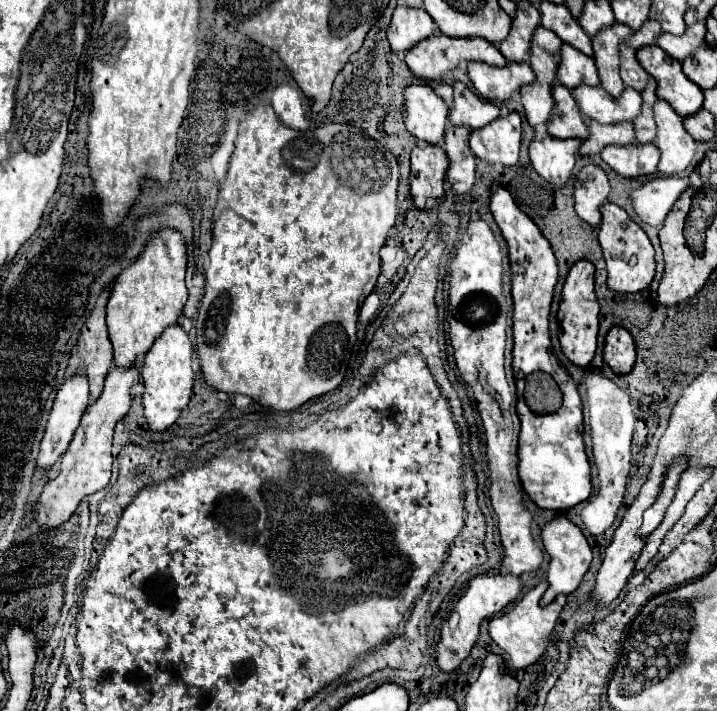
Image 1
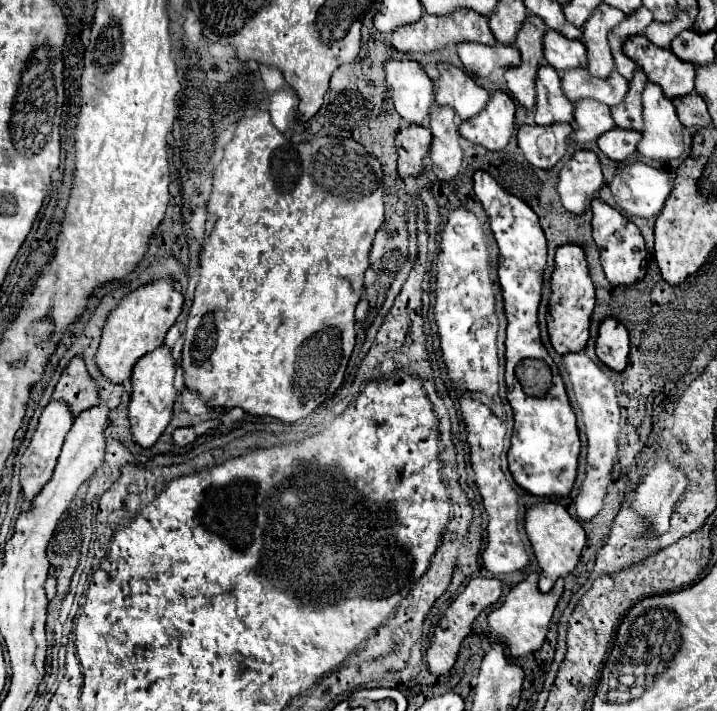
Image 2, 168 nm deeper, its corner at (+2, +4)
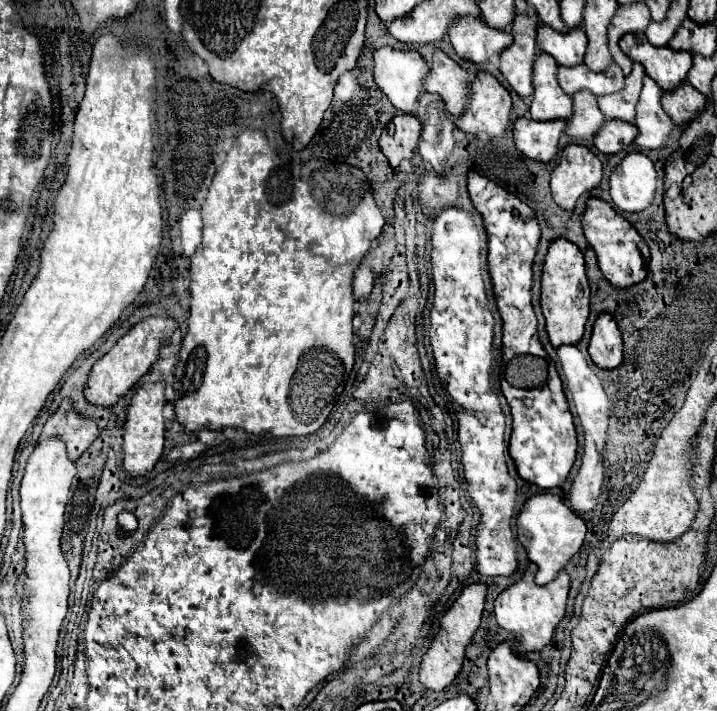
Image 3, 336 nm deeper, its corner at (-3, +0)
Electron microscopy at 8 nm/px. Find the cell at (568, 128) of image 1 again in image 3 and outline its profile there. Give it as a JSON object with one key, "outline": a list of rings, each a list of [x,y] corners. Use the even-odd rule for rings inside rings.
{"outline":[[[541,52],[535,58],[535,92],[531,100],[531,118],[535,120],[567,120],[571,118],[573,100],[557,84],[557,64],[553,56]]]}

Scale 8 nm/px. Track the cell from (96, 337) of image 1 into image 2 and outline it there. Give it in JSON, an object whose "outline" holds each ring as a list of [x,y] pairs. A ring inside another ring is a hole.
{"outline":[[[74,356],[64,368],[52,400],[64,400],[74,416],[98,404],[98,384],[86,370],[86,362],[82,356]]]}

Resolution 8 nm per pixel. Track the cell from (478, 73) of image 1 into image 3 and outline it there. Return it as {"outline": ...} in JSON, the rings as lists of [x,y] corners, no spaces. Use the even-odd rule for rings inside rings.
{"outline":[[[465,16],[463,20],[455,20],[455,24],[451,24],[449,40],[461,58],[485,62],[491,54],[501,54],[501,50],[513,42],[513,36],[487,26],[483,18],[475,20],[473,16]]]}

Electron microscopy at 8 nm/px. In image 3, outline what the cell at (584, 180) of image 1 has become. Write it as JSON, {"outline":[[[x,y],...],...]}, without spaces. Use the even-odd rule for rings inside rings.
{"outline":[[[567,144],[561,152],[559,164],[551,172],[551,192],[557,206],[573,210],[583,192],[599,186],[603,168],[599,158],[585,146]]]}

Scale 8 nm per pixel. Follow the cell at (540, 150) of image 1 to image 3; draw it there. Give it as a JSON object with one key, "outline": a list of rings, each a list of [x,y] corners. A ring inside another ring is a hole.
{"outline":[[[517,118],[513,122],[513,140],[515,146],[529,158],[539,162],[549,162],[557,156],[559,136],[565,130],[565,120],[527,120]]]}

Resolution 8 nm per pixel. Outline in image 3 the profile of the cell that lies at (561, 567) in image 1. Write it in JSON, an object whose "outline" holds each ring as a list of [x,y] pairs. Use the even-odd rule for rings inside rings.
{"outline":[[[535,494],[521,506],[517,516],[517,536],[527,550],[529,560],[537,564],[535,584],[547,584],[557,576],[557,572],[571,560],[571,556],[579,552],[585,532],[585,522],[555,494]]]}

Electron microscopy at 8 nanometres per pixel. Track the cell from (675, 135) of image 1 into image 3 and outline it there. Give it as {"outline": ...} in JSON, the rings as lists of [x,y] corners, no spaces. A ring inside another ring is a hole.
{"outline":[[[645,76],[643,90],[637,104],[637,116],[635,116],[637,118],[635,126],[639,128],[635,144],[641,150],[661,148],[675,128],[673,120],[661,108],[661,96],[663,90],[649,76]]]}

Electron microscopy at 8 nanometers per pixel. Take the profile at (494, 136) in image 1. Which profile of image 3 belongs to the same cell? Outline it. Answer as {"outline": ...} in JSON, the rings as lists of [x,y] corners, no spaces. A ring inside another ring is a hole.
{"outline":[[[477,72],[469,90],[467,112],[455,118],[455,126],[471,134],[487,132],[489,136],[501,136],[509,124],[511,112],[507,88],[501,86],[493,74]]]}

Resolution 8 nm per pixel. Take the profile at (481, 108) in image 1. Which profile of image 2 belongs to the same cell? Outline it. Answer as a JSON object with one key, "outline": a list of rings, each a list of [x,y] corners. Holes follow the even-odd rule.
{"outline":[[[438,64],[438,70],[440,86],[436,88],[436,102],[440,106],[454,108],[462,120],[470,120],[486,108],[490,94],[466,72],[452,64]]]}

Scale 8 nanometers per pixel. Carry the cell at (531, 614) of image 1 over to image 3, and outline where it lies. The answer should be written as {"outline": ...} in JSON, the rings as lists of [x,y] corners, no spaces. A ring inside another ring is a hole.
{"outline":[[[527,568],[523,578],[509,588],[505,588],[497,600],[495,600],[495,616],[501,628],[511,632],[517,638],[517,648],[521,654],[541,650],[547,646],[553,638],[553,632],[561,618],[565,616],[565,606],[567,606],[567,594],[569,594],[569,576],[565,570],[561,570],[551,584],[537,586],[533,582],[533,570]]]}

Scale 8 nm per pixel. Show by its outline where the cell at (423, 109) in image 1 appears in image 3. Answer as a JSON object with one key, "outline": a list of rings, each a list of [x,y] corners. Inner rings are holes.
{"outline":[[[383,46],[377,48],[373,52],[373,78],[377,82],[377,86],[381,88],[381,92],[391,100],[391,104],[403,112],[403,114],[415,114],[415,104],[419,94],[423,92],[423,80],[429,72],[429,66],[425,64],[425,60],[421,58],[421,54],[417,50],[395,50],[391,46]]]}

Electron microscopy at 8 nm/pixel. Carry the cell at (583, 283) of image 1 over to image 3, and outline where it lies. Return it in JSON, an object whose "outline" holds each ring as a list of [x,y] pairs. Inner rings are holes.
{"outline":[[[557,238],[547,250],[541,274],[541,310],[553,348],[559,348],[561,344],[577,344],[581,340],[589,316],[589,282],[585,276],[583,252],[569,240]]]}

